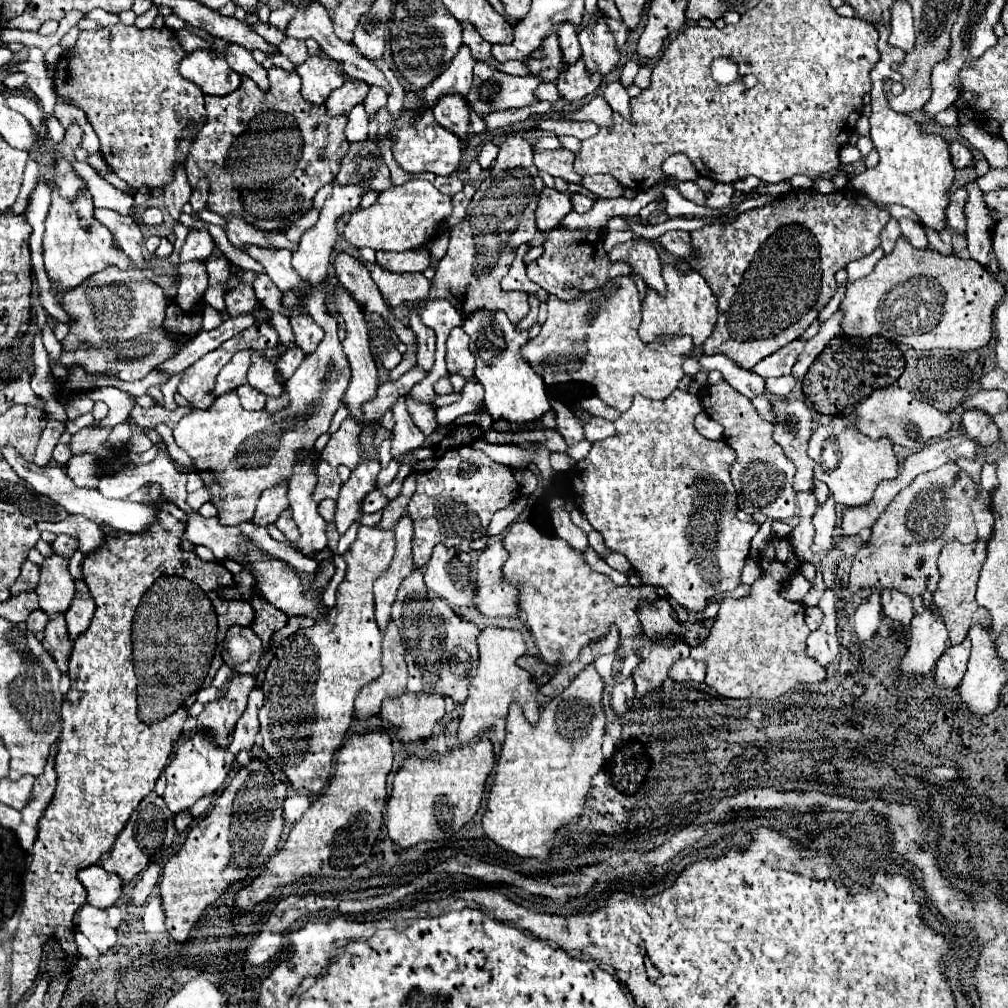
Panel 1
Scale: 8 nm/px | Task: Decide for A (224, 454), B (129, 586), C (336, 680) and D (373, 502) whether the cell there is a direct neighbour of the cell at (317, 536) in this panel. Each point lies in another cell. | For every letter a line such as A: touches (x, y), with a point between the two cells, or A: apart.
A: touches (294, 472)
B: apart
C: apart
D: apart

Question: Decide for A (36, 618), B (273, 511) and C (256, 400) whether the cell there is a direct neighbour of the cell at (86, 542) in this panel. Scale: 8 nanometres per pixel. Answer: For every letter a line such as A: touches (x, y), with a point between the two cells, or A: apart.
A: apart
B: apart
C: apart

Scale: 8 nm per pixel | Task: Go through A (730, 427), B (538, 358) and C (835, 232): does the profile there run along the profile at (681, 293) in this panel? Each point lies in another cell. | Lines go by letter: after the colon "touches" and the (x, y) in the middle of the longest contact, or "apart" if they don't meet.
A: apart
B: touches (660, 338)
C: touches (713, 294)

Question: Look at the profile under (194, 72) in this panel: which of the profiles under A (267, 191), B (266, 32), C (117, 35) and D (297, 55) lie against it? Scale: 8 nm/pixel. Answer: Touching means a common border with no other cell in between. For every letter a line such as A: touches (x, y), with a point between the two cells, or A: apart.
A: touches (229, 93)
B: apart
C: touches (187, 78)
D: apart

